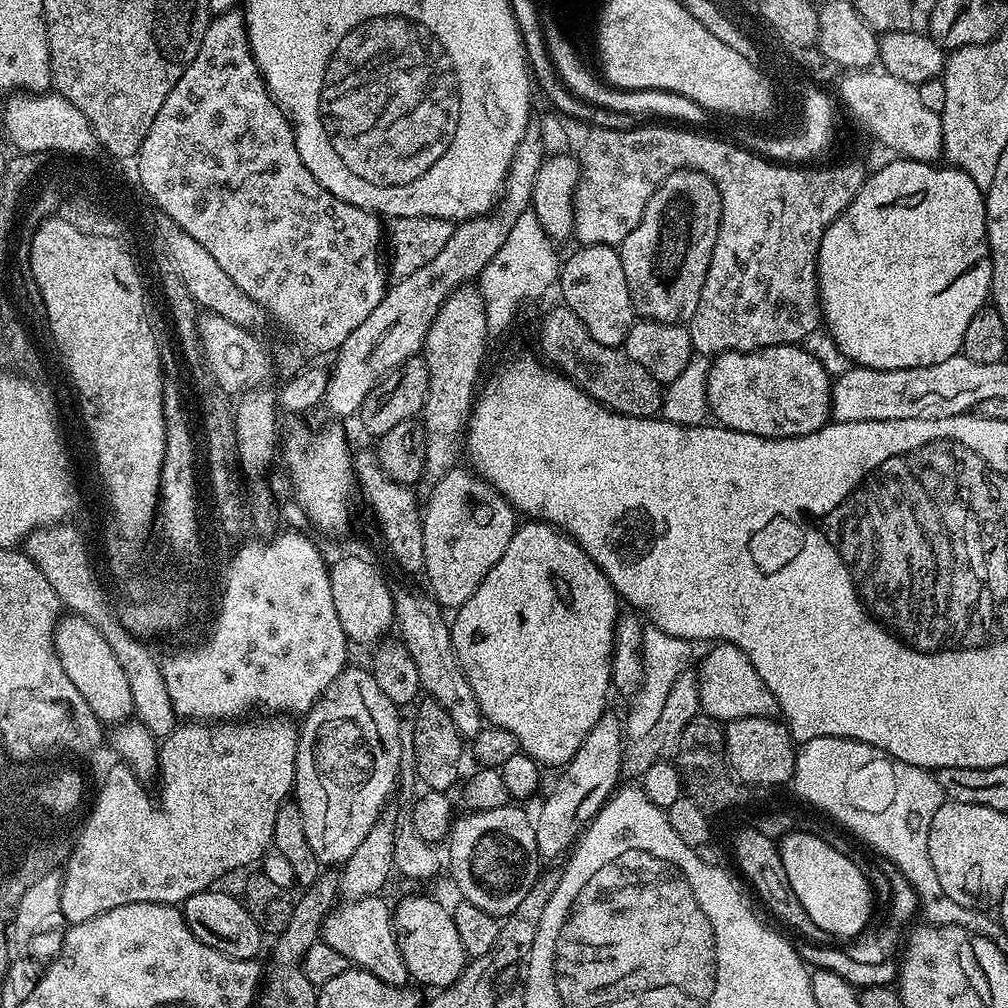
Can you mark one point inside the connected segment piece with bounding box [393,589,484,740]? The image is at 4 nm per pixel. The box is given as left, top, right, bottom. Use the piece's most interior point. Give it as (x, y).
(419, 620)

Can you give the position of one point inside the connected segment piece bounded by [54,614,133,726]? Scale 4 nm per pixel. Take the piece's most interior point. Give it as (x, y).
(89, 663)

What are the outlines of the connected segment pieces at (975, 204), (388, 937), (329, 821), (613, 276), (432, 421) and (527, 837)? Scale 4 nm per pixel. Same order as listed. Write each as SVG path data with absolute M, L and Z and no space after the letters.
M892 158L885 168L869 175L864 181L862 190L846 206L846 210L822 234L816 255L816 287L820 293L820 311L822 324L829 336L834 338L838 350L846 354L853 365L878 370L902 370L903 368L921 368L934 366L938 362L946 362L946 358L961 355L964 347L966 326L970 326L970 318L978 314L978 310L989 303L992 290L992 259L986 238L986 206L984 192L974 186L974 178L955 166L936 168L935 163L907 158Z
M379 895L363 896L337 903L324 917L322 942L338 950L338 954L342 954L355 967L363 968L390 986L402 988L409 983L410 977L406 962L402 962L402 954L398 950L396 931L392 928L393 909L380 899Z
M345 666L340 671L338 678L334 678L334 682L324 692L324 695L316 701L316 705L303 717L304 725L301 723L298 728L300 741L296 747L294 803L300 808L302 826L306 830L307 841L310 842L310 850L315 854L321 865L324 866L342 866L348 861L350 854L354 854L354 850L358 850L358 846L362 843L362 838L366 838L366 834L370 834L374 822L378 822L380 813L384 811L386 805L389 803L388 795L391 794L392 787L397 787L400 774L401 709L394 702L390 702L390 698L386 698L386 694L382 694L381 687L378 686L378 682L374 682L371 671L367 667L352 667Z
M586 244L577 247L572 257L563 261L559 271L558 290L564 295L563 307L579 318L594 342L618 348L632 329L634 313L626 274L622 274L622 258L610 244Z
M467 283L461 288L455 288L442 302L422 349L428 367L428 389L422 413L425 462L423 476L418 484L424 490L435 486L448 473L448 469L457 467L459 460L456 459L459 456L461 459L462 433L478 391L480 367L484 364L484 351L488 348L487 340L490 340L490 335L487 330L486 306L479 287Z
M505 806L502 808L491 808L490 810L482 810L481 812L473 812L464 814L464 817L457 819L453 823L452 831L446 841L448 847L448 868L452 871L452 880L456 883L456 888L461 892L463 899L484 910L486 914L490 914L497 918L507 918L511 916L514 910L518 910L518 902L522 902L522 898L526 898L526 894L530 894L530 890L534 886L534 882L540 876L542 871L542 861L538 854L538 842L536 841L536 825L533 817L527 816L520 808L512 808L513 806Z

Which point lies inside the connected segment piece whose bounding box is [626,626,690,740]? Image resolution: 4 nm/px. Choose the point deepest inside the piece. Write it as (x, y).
(662, 657)

